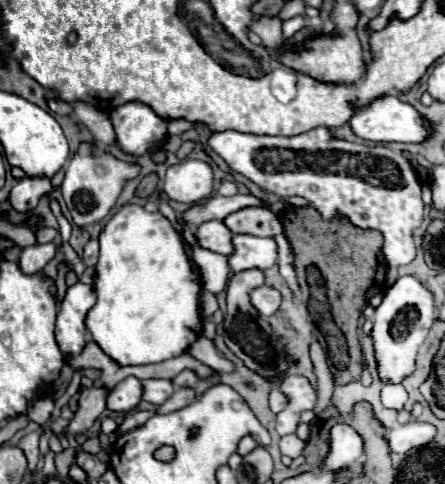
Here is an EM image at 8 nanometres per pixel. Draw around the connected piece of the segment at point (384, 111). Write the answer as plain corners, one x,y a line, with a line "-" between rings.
384,96
380,100
374,100
370,106
356,110
356,114
350,118
352,132
364,140
374,142
422,142
428,138
428,122
420,118
420,114
410,106
400,102
396,96

